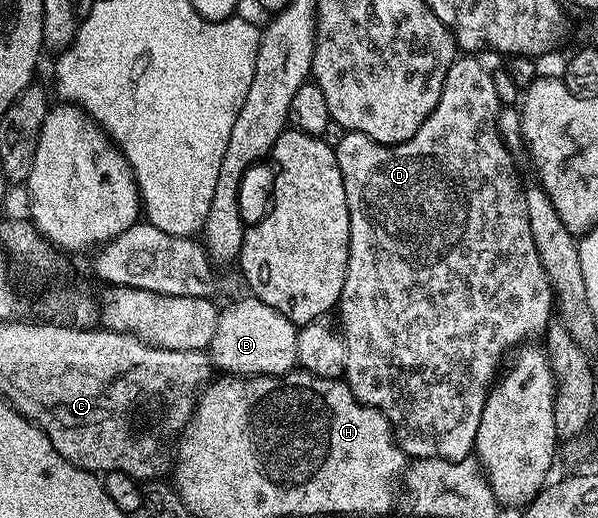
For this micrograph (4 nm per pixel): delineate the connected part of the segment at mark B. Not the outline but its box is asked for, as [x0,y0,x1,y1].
[210,295,297,376]

